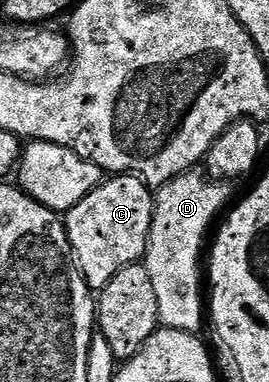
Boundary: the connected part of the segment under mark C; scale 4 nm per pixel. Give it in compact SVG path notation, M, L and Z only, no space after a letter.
M113 175L97 185L73 209L64 214L65 234L69 237L71 256L81 273L81 278L88 283L90 290L101 291L115 274L129 265L138 264L149 248L149 232L153 226L154 190L139 177L132 175Z

